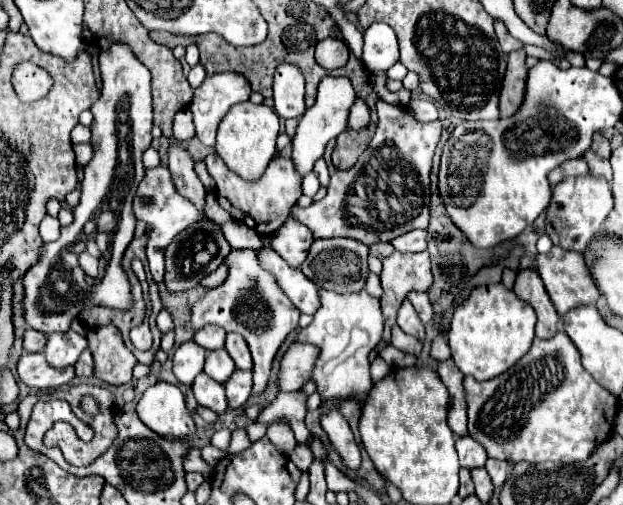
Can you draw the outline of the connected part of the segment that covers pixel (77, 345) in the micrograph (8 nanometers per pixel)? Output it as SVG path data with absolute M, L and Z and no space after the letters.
M73 330L57 332L47 338L45 358L53 368L65 368L65 366L73 366L85 348L87 348L85 336Z

